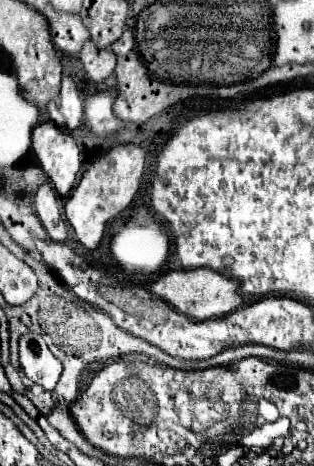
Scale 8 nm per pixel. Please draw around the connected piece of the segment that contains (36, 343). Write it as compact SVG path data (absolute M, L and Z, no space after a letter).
M23 334L19 340L19 362L29 380L53 390L61 376L61 362L47 348L39 334Z

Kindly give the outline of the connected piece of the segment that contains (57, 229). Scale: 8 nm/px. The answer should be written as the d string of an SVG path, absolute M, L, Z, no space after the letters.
M49 182L39 186L35 194L35 210L49 238L53 242L63 242L67 238L67 222L63 222L61 216L61 198L57 196Z

